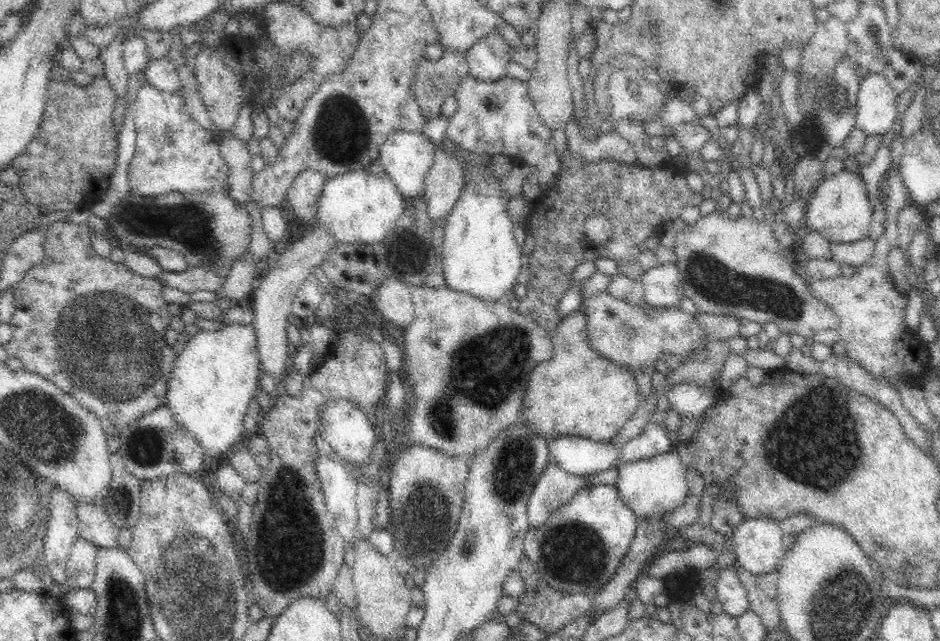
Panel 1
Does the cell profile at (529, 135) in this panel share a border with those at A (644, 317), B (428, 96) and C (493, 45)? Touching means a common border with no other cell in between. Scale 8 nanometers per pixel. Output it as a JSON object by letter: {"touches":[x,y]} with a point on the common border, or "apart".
{"A":"apart","B":{"touches":[459,83]},"C":{"touches":[484,80]}}

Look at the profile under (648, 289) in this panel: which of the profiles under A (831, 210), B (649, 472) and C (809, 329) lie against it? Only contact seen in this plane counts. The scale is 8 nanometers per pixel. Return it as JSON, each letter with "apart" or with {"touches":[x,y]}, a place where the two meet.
{"A":"apart","B":"apart","C":{"touches":[679,279]}}

